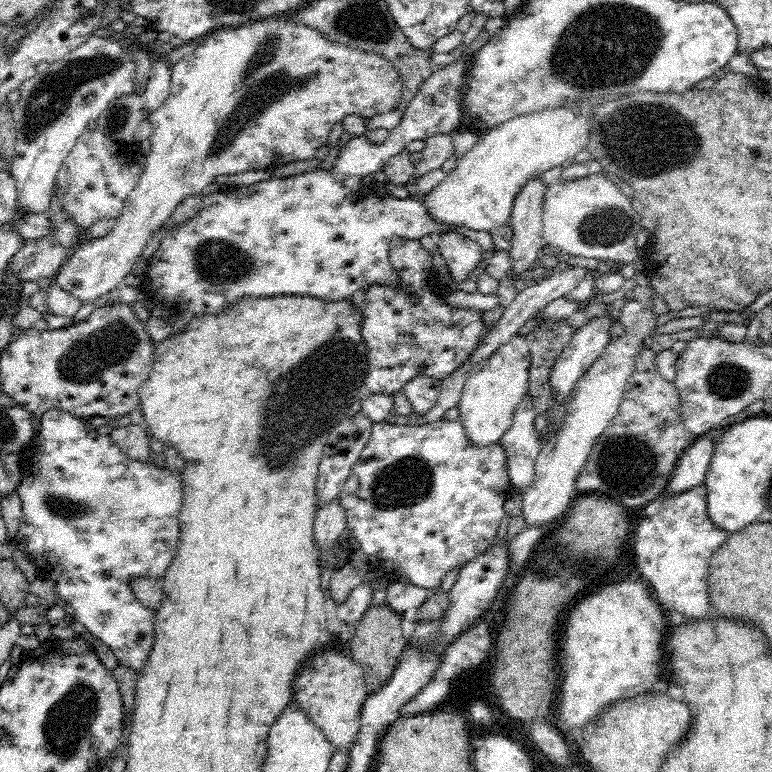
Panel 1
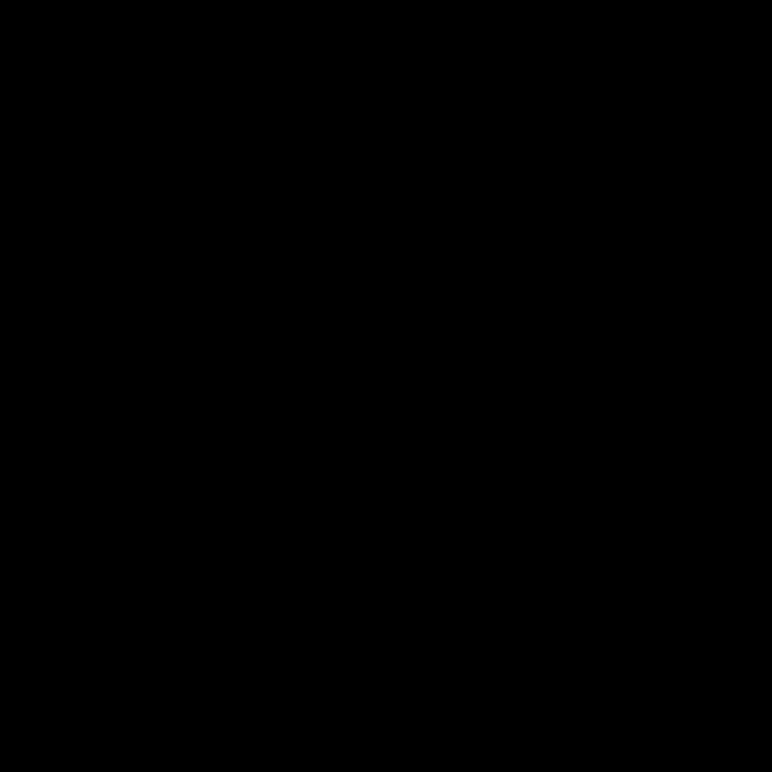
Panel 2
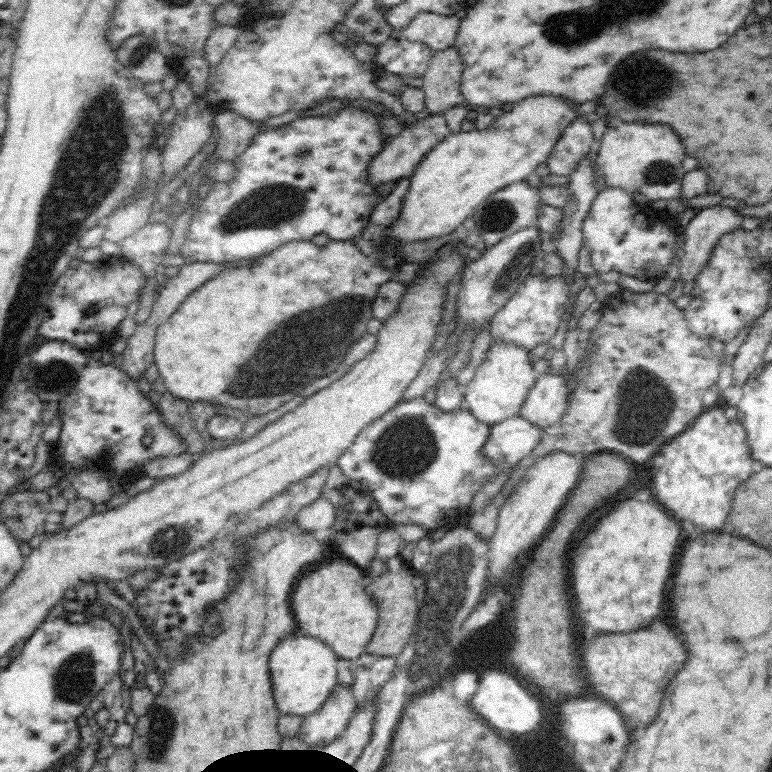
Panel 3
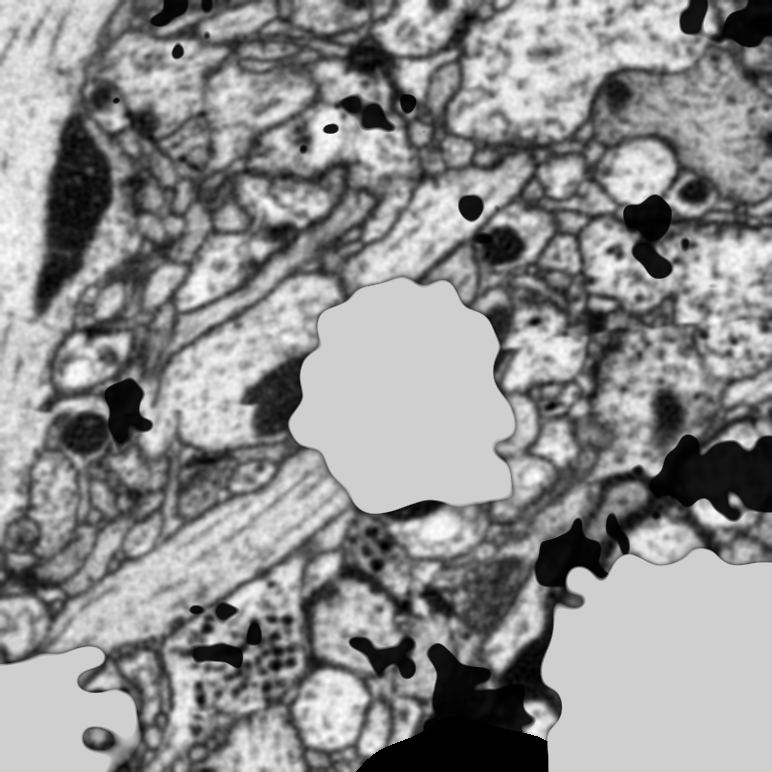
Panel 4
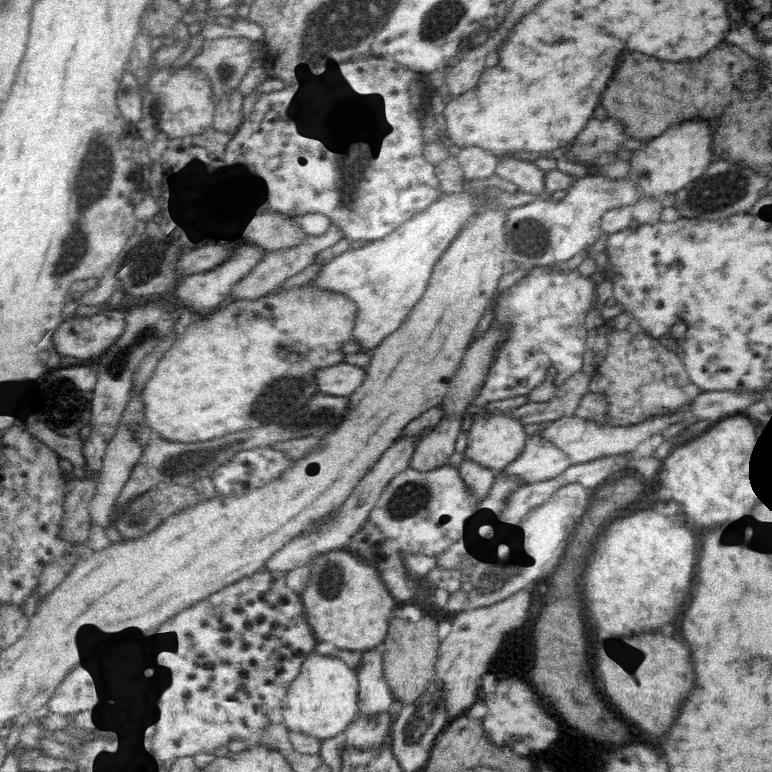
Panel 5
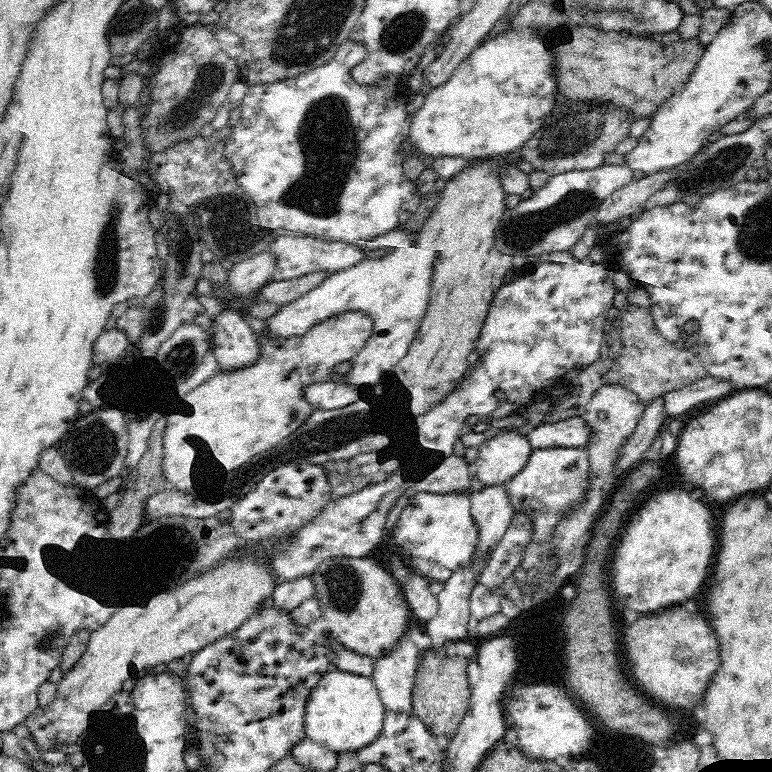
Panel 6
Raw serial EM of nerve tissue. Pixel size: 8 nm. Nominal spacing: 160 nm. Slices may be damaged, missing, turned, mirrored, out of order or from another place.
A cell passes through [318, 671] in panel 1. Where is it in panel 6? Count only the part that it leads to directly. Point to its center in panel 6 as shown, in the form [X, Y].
[363, 605]

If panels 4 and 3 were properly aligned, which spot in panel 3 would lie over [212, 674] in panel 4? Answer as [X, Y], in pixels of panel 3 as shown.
[177, 628]

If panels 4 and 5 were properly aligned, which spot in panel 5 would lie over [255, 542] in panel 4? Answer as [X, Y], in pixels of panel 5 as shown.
[257, 532]

